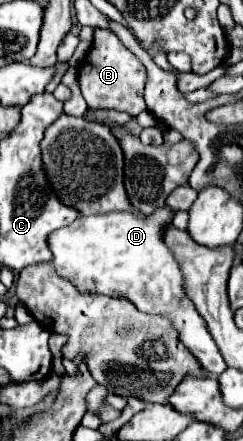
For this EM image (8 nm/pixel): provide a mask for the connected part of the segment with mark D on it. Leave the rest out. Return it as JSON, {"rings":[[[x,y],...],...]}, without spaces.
{"rings":[[[161,207],[153,215],[105,213],[77,217],[75,223],[55,229],[55,233],[47,237],[47,245],[53,253],[53,263],[59,277],[71,281],[83,293],[127,297],[145,313],[167,315],[179,331],[179,339],[191,349],[203,369],[213,375],[221,375],[227,365],[211,333],[207,331],[207,323],[203,317],[199,317],[195,305],[185,295],[179,265],[163,243],[163,227],[169,223],[169,207]]]}

